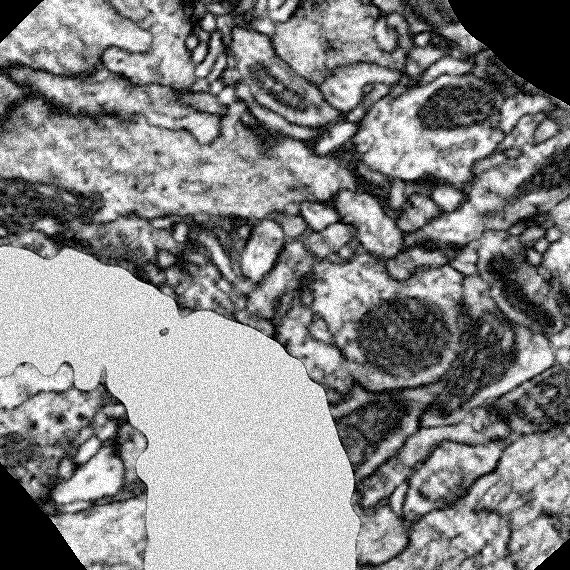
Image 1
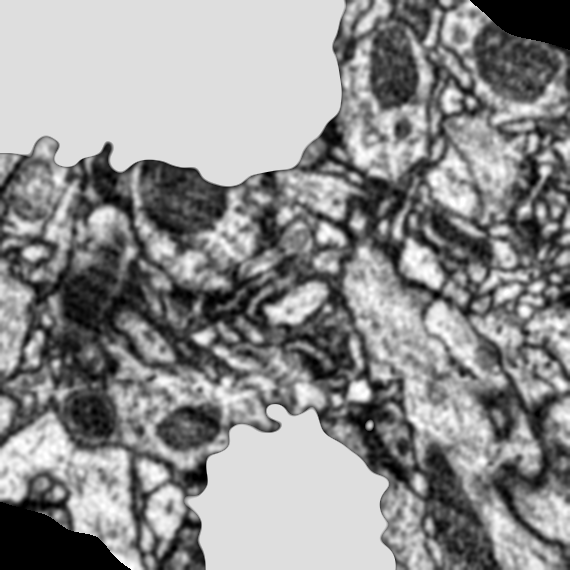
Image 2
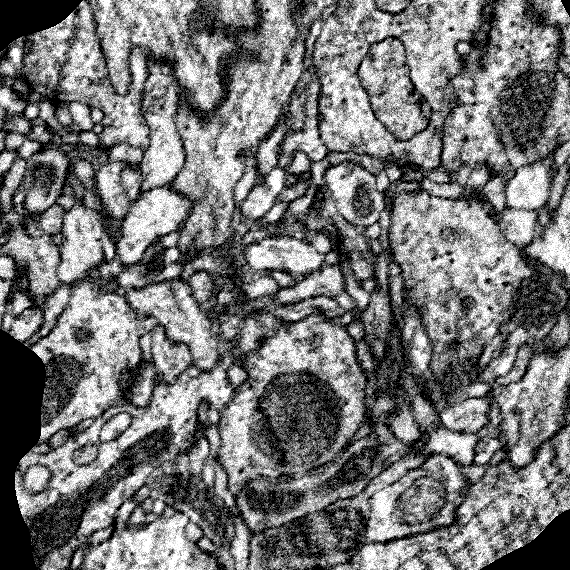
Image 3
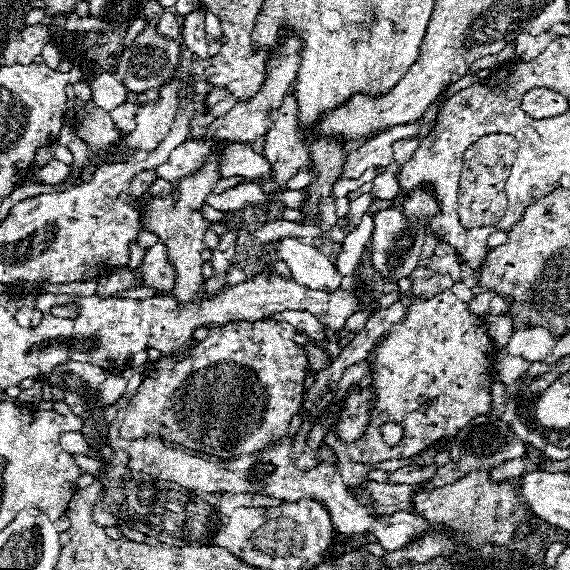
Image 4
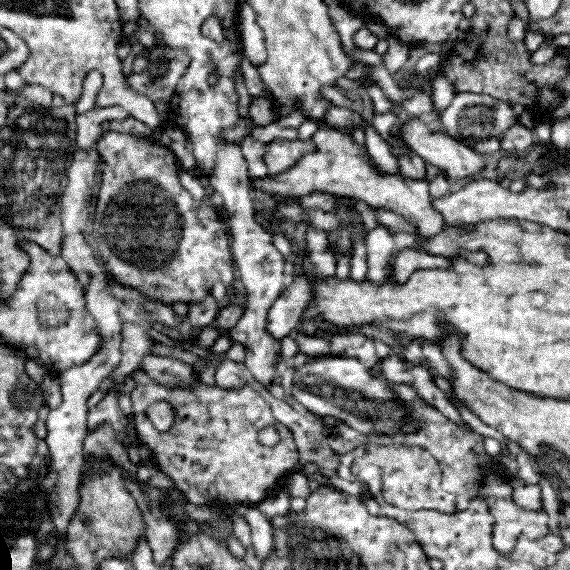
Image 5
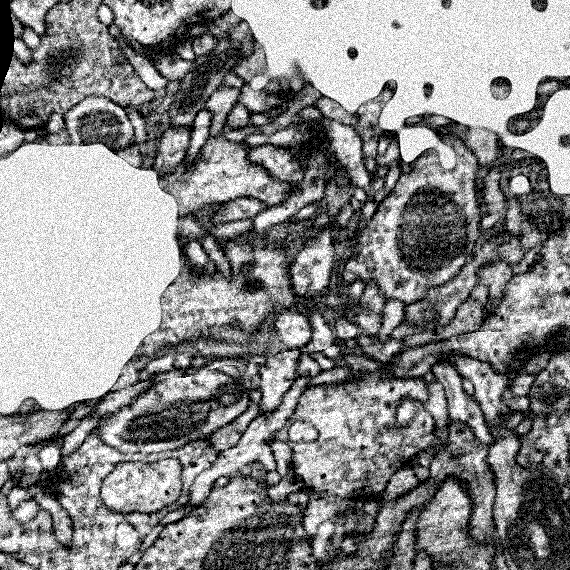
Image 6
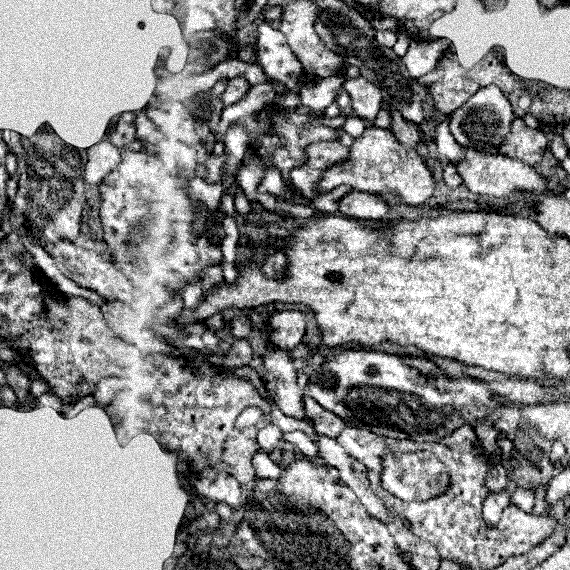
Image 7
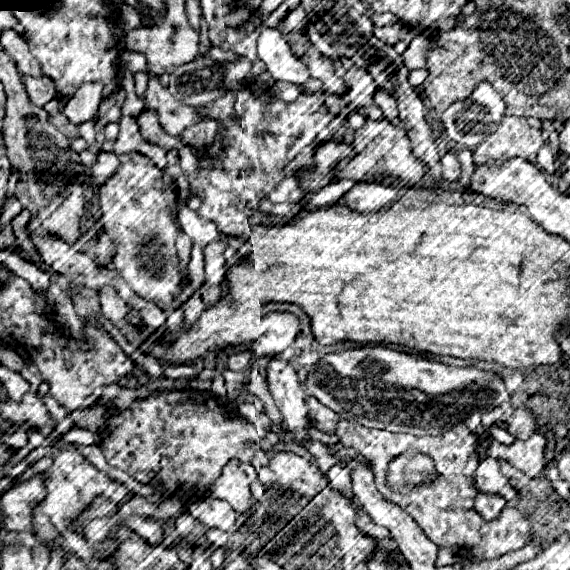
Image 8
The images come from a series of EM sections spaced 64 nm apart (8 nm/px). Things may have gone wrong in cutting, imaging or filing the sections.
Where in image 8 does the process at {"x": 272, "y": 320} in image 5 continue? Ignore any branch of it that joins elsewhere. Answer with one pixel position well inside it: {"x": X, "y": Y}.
{"x": 275, "y": 333}

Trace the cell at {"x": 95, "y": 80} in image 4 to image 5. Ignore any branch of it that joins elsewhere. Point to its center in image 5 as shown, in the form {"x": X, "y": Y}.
{"x": 443, "y": 91}

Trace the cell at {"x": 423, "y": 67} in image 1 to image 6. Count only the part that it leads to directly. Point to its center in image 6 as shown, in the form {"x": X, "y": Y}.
{"x": 202, "y": 44}

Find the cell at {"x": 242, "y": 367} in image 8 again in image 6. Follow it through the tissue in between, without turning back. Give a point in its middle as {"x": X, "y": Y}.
{"x": 345, "y": 331}

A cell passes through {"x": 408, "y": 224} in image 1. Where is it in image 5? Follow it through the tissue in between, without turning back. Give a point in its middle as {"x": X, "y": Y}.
{"x": 281, "y": 154}

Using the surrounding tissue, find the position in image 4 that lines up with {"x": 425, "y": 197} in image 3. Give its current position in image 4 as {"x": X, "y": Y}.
{"x": 450, "y": 290}

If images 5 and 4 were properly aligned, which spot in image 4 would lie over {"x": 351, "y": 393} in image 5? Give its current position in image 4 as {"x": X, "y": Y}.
{"x": 408, "y": 217}

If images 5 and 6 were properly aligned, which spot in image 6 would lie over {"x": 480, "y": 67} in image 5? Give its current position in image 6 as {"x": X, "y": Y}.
{"x": 91, "y": 71}

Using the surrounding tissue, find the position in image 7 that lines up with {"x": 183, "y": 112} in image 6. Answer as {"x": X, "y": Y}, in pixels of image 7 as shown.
{"x": 403, "y": 104}

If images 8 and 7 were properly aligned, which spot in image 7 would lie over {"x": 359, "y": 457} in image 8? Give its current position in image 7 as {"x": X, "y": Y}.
{"x": 361, "y": 463}

